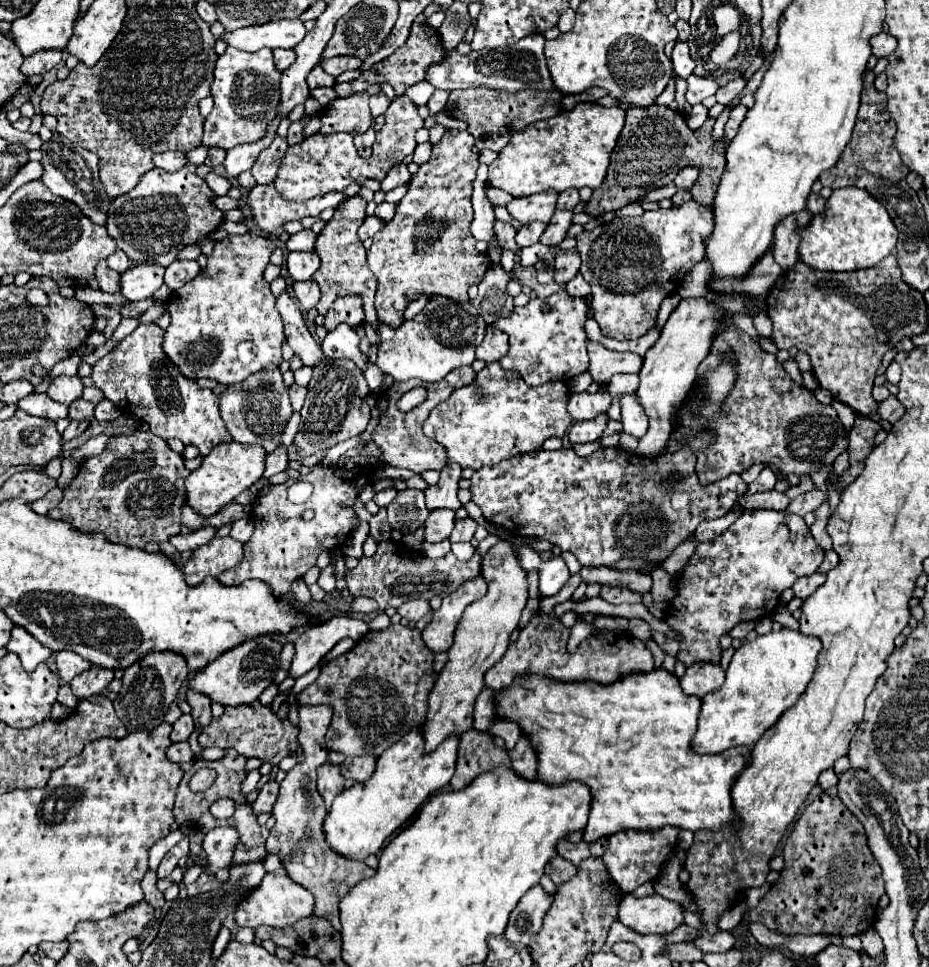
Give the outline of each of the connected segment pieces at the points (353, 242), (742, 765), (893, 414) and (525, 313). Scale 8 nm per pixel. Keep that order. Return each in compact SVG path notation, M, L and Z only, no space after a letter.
M355 194L351 198L345 198L337 208L333 218L325 224L325 228L319 232L317 236L317 244L315 244L315 252L321 258L321 266L319 270L313 274L313 280L319 284L321 288L321 300L317 304L317 312L319 314L327 314L327 310L331 308L331 304L339 298L339 296L347 296L347 294L359 294L363 296L363 310L365 310L365 320L375 326L375 308L373 308L373 298L375 298L375 286L377 280L371 274L369 266L367 266L367 258L365 258L365 248L361 244L361 240L357 238L357 228L359 222L363 222L365 218L365 208L367 202Z
M657 668L651 670L647 674L629 674L627 678L621 678L619 682L613 682L611 686L599 686L597 682L551 682L549 678L527 678L527 682L519 682L519 686L511 686L511 690L503 690L503 694L499 694L499 714L503 714L503 718L517 722L523 732L531 738L535 750L537 750L537 758L539 758L539 766L537 766L537 774L541 778L541 782L547 784L565 784L565 782L583 782L591 788L593 794L593 802L591 802L591 812L589 812L589 822L583 834L583 840L587 842L595 842L599 838L607 838L615 832L621 830L659 830L665 826L675 826L681 830L721 830L723 826L737 826L739 816L733 808L733 800L731 800L731 788L737 780L737 776L741 774L741 770L747 768L747 764L751 762L751 750L745 746L735 746L731 750L719 752L719 754L697 754L693 750L693 736L697 730L697 720L699 720L699 712L701 712L701 698L697 696L687 696L683 694L681 686L679 686L679 678L675 674L671 674L665 668Z
M889 396L887 400L879 402L877 414L879 414L883 420L887 420L889 424L893 424L893 422L897 422L897 420L905 414L905 406L897 400L897 396Z
M565 290L555 292L547 298L529 300L523 308L515 308L509 318L495 322L499 330L509 334L509 352L499 360L505 370L515 370L529 386L541 386L549 380L563 380L587 370L587 348L585 348L585 318L587 306L583 298L569 296Z

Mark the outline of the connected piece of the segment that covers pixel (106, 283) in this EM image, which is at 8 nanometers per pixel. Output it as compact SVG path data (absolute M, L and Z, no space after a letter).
M99 262L99 266L95 268L95 278L99 282L99 288L107 294L117 294L119 292L119 280L121 280L121 274L111 270L107 266L107 262Z

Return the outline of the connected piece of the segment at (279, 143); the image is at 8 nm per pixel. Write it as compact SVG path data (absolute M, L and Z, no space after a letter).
M281 138L281 140L275 140L269 148L265 148L259 154L259 158L251 168L251 174L255 176L257 184L271 184L275 180L275 174L281 158L285 156L285 150L287 150L287 140Z

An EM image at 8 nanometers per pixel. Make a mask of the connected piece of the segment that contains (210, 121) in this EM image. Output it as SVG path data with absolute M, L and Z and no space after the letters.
M227 48L215 64L211 96L215 106L205 120L205 146L229 150L231 146L261 138L267 122L275 116L275 106L279 106L279 70L275 70L271 50L263 48L257 52L243 52Z

